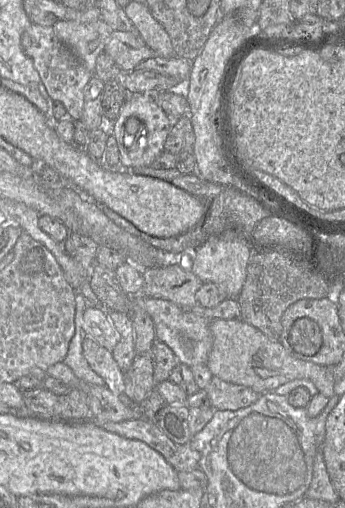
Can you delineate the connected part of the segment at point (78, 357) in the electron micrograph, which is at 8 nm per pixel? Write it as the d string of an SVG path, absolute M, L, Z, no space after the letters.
M80 292L75 293L75 334L70 341L68 353L64 358L64 363L69 366L74 374L83 381L99 386L105 385L105 381L95 371L91 369L83 355L82 342L86 336L82 329L83 314L88 303Z

